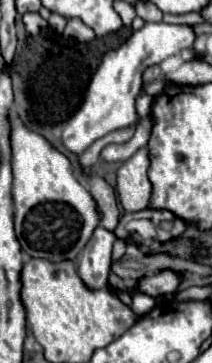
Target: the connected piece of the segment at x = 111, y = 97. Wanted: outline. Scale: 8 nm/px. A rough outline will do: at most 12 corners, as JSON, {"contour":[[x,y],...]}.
{"contour":[[144,23],[104,53],[60,137],[82,155],[138,123],[144,69],[188,49],[188,25]]}

